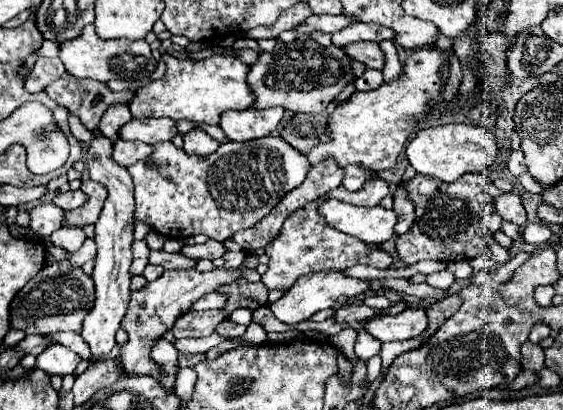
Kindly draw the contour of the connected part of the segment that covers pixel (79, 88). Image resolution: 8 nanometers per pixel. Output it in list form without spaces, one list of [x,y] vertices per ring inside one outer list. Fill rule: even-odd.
[[[68,72],[60,80],[50,82],[46,86],[46,94],[60,106],[64,106],[70,112],[74,112],[76,116],[80,116],[80,120],[84,122],[84,126],[88,130],[98,130],[100,114],[104,114],[104,110],[110,104],[116,104],[116,102],[130,104],[132,96],[134,96],[134,92],[130,92],[130,90],[112,92],[102,82],[80,80]]]

